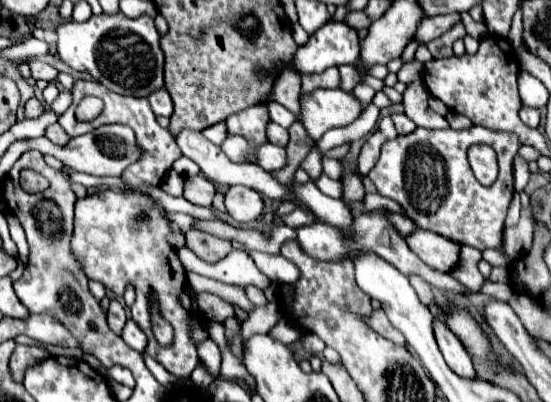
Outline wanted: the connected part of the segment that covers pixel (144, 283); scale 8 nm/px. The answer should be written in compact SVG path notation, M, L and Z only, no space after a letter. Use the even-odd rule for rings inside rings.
M103 189L77 201L71 253L79 261L87 279L99 281L105 287L111 287L111 291L125 291L127 283L135 285L137 299L131 313L149 337L145 353L163 363L163 367L177 379L185 379L197 365L197 351L195 345L191 345L191 337L187 337L187 329L183 329L183 321L187 321L189 311L179 305L185 269L177 257L177 251L165 241L167 233L169 225L165 221L165 213L151 199L137 193ZM155 293L163 293L163 319L175 327L175 341L167 347L159 345L151 331L153 321L149 303L155 301Z

